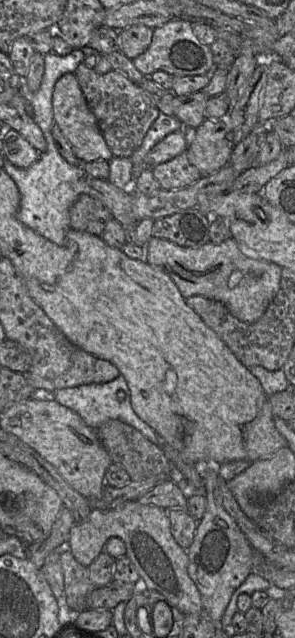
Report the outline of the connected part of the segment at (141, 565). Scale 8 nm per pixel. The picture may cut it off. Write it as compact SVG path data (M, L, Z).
M127 501L120 507L107 510L91 509L83 523L71 527L68 549L78 563L88 567L111 537L117 537L125 544L126 556L135 566L142 587L162 594L183 614L204 614L201 595L188 574L187 550L180 547L172 536L166 509L142 505L137 501Z

